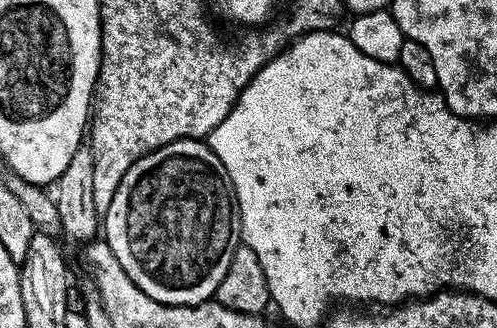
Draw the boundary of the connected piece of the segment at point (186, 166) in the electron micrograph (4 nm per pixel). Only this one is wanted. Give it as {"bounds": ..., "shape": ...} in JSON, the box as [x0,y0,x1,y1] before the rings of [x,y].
{"bounds":[104,138,240,306],"shape":[[[178,138],[174,142],[169,142],[167,146],[156,148],[151,154],[145,154],[143,158],[136,160],[136,164],[132,164],[132,168],[128,168],[124,180],[120,180],[120,188],[116,188],[116,196],[112,196],[112,204],[104,212],[104,240],[112,248],[116,260],[120,260],[120,268],[128,272],[132,284],[136,284],[140,292],[152,296],[152,300],[162,302],[166,306],[195,306],[201,302],[211,301],[220,280],[224,280],[228,272],[228,264],[232,264],[232,252],[240,245],[236,237],[234,185],[230,183],[224,164],[220,164],[220,160],[211,152],[205,141],[196,138]]]}

